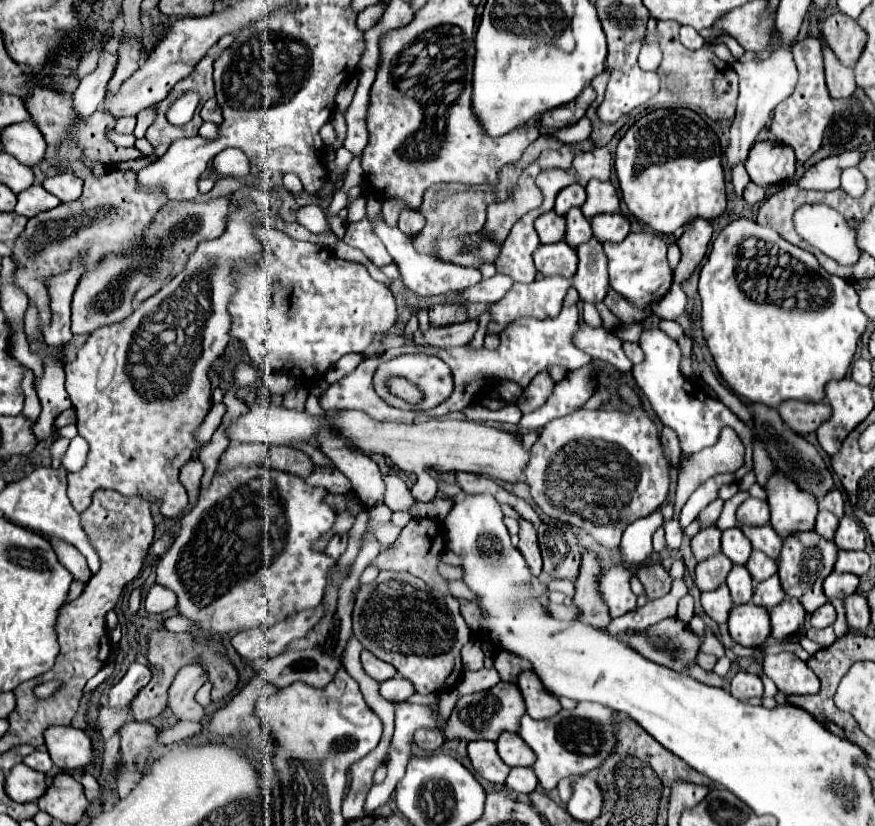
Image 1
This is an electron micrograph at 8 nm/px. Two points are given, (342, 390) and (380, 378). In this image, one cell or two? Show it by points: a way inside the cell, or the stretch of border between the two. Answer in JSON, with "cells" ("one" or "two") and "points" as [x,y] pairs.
{"cells":"two","points":[[400,353],[397,358],[383,363],[377,369],[374,376],[376,392],[393,407],[421,411]]}

